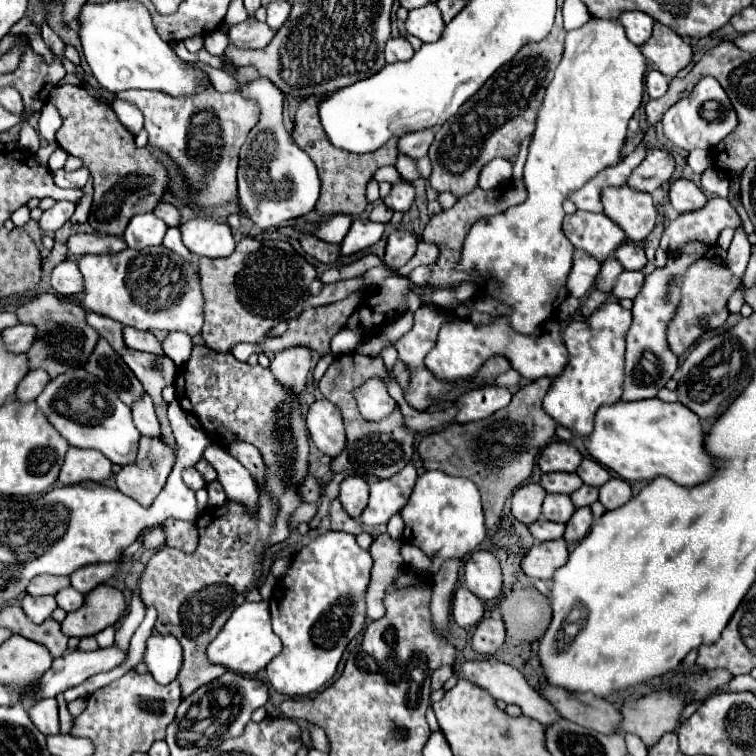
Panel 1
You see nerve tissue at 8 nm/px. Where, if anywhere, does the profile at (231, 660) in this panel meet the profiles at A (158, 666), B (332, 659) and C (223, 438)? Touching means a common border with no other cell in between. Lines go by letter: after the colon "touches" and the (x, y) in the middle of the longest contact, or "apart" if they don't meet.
A: apart
B: touches (274, 633)
C: touches (216, 636)

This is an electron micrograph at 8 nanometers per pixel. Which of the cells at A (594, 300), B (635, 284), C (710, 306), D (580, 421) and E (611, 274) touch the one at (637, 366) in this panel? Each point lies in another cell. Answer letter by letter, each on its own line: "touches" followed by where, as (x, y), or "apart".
A: apart
B: touches (640, 288)
C: touches (677, 307)
D: touches (623, 376)
E: apart

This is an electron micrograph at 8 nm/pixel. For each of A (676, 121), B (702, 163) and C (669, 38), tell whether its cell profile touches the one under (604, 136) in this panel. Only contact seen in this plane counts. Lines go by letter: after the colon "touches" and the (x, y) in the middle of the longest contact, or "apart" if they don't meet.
A: apart
B: apart
C: touches (644, 57)

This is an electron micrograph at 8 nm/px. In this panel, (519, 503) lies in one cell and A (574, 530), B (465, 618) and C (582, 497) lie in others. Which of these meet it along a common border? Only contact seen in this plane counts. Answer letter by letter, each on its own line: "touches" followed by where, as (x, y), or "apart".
A: apart
B: apart
C: apart

